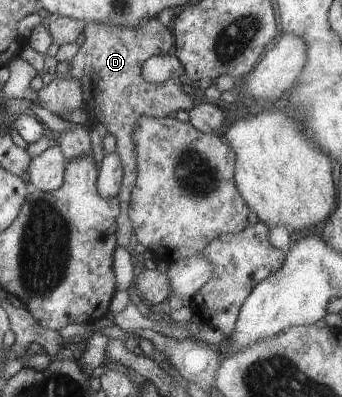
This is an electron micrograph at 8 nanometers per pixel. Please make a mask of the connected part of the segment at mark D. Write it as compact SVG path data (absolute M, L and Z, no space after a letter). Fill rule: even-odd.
M157 17L142 23L139 28L108 26L87 22L82 29L83 43L71 59L56 65L59 78L77 80L82 89L84 107L92 124L101 122L106 132L116 141L114 152L122 165L122 180L116 195L120 212L115 218L116 245L127 248L131 237L131 222L128 216L130 193L136 178L135 150L132 144L132 131L137 118L149 116L164 118L174 116L178 109L188 112L196 104L181 90L176 79L151 83L140 76L142 63L151 56L164 56L173 50L172 32L159 23Z

